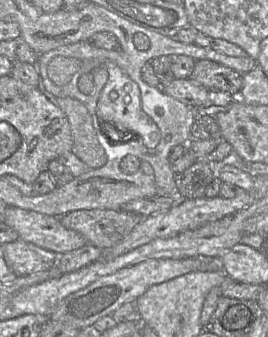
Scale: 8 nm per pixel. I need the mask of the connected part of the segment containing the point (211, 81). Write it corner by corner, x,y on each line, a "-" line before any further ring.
197,60
189,77
209,91
223,91
238,96
242,87
242,75
210,60

